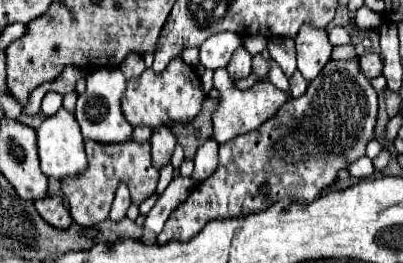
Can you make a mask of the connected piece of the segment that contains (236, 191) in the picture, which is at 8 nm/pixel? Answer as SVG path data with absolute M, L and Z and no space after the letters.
M329 61L321 73L309 83L303 97L287 99L287 105L275 113L275 117L263 123L255 133L245 133L227 141L219 147L219 167L217 171L197 183L189 197L169 215L163 231L157 235L157 243L165 245L167 241L189 241L193 239L209 221L213 219L233 219L253 213L261 213L281 199L311 203L315 201L329 185L335 183L341 169L349 169L351 161L365 157L367 143L373 139L377 123L377 93L371 87L371 81L361 73L357 61Z

